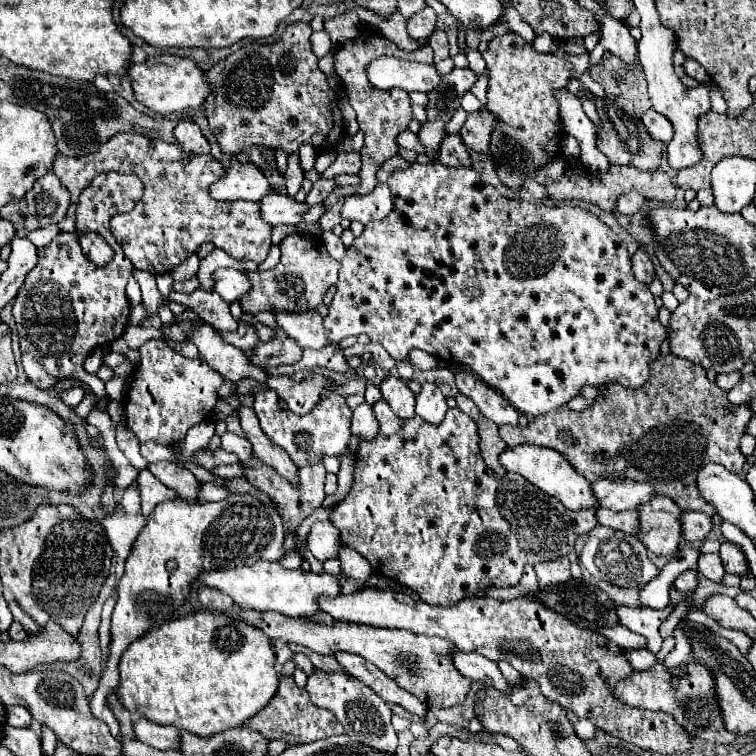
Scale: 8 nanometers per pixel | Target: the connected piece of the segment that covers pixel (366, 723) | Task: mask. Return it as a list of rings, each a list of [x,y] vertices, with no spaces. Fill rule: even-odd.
[[[313,672],[307,680],[305,690],[309,692],[309,698],[317,708],[325,708],[333,712],[333,716],[341,722],[345,728],[345,734],[359,744],[377,748],[381,752],[395,754],[397,750],[397,734],[391,726],[391,710],[387,702],[377,696],[369,686],[349,678],[347,674],[327,674],[327,672]]]

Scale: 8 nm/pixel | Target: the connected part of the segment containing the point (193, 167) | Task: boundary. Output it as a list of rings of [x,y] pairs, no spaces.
[[[115,134],[109,142],[105,142],[95,154],[89,156],[57,156],[53,172],[61,180],[61,184],[71,192],[71,206],[67,210],[67,216],[57,224],[63,232],[75,232],[75,210],[77,210],[77,200],[81,196],[81,190],[85,190],[97,174],[109,172],[109,170],[121,170],[121,174],[135,174],[141,178],[145,192],[143,198],[137,202],[137,206],[127,212],[127,214],[115,214],[111,218],[111,232],[117,238],[117,244],[123,248],[125,256],[133,262],[135,270],[145,270],[151,274],[165,274],[179,262],[183,262],[187,256],[191,256],[203,242],[213,242],[217,248],[225,250],[229,256],[237,260],[253,260],[253,262],[263,262],[269,254],[271,248],[271,232],[273,226],[265,224],[261,220],[261,206],[255,202],[245,202],[245,200],[213,200],[209,196],[209,184],[221,180],[225,176],[225,166],[215,160],[211,154],[201,154],[201,156],[187,156],[187,152],[181,152],[177,144],[169,144],[163,140],[153,140],[143,134]]]

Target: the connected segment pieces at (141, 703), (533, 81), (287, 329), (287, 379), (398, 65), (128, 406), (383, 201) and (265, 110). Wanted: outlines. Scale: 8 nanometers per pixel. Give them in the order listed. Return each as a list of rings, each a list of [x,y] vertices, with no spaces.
[[[211,610],[189,612],[177,620],[151,628],[145,636],[127,646],[119,662],[119,672],[121,682],[117,696],[129,712],[143,714],[147,720],[157,724],[173,724],[179,730],[199,736],[241,726],[245,720],[253,718],[255,712],[261,712],[265,704],[269,704],[279,684],[271,640],[259,628]]]
[[[507,32],[503,36],[495,36],[489,42],[489,48],[483,52],[489,70],[489,90],[487,90],[487,108],[499,118],[499,126],[491,138],[491,156],[497,160],[499,180],[507,186],[519,188],[527,180],[533,178],[535,170],[545,164],[549,158],[559,154],[561,144],[561,122],[557,102],[553,98],[553,88],[565,88],[571,78],[571,64],[557,54],[541,54],[533,46],[527,46],[525,40],[515,34]]]
[[[271,310],[271,312],[275,314],[275,322],[277,322],[279,330],[285,332],[291,340],[295,340],[303,350],[305,348],[319,350],[329,344],[325,338],[325,330],[323,330],[323,316],[317,310],[313,310],[313,312],[275,312],[275,310]]]
[[[309,372],[301,382],[295,382],[291,376],[281,374],[267,376],[267,386],[275,390],[279,398],[287,402],[289,410],[297,416],[307,414],[321,400],[321,392],[325,388],[337,388],[337,384],[331,378],[319,372]]]
[[[377,58],[367,66],[369,82],[377,88],[403,88],[407,92],[431,92],[441,84],[441,76],[433,64],[409,62],[399,58]]]
[[[149,340],[139,348],[139,352],[141,364],[131,378],[125,398],[126,426],[136,433],[140,443],[179,444],[189,428],[209,418],[219,400],[217,390],[223,384],[223,376],[203,358],[191,360],[175,354],[163,340]]]
[[[377,184],[377,188],[371,194],[353,194],[347,196],[341,208],[341,216],[347,220],[359,220],[361,224],[367,224],[371,220],[383,220],[393,208],[391,192],[387,184]]]
[[[293,22],[283,36],[273,44],[247,44],[229,54],[207,72],[211,94],[205,100],[205,112],[209,128],[215,134],[219,148],[231,156],[245,150],[251,144],[263,144],[267,148],[283,148],[287,154],[307,142],[319,150],[333,148],[341,136],[341,110],[337,106],[337,94],[327,86],[327,76],[317,68],[317,56],[311,50],[311,26],[307,22]]]

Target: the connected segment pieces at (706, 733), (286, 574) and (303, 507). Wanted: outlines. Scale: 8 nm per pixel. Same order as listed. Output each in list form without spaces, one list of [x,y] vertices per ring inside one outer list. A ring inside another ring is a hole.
[[[655,664],[651,670],[633,672],[629,678],[621,680],[615,686],[615,692],[613,694],[619,700],[623,700],[625,704],[635,706],[635,708],[669,712],[695,738],[703,738],[703,740],[715,742],[715,744],[729,744],[729,742],[735,740],[735,736],[731,732],[727,732],[725,726],[723,726],[721,710],[719,710],[719,704],[715,700],[713,686],[709,682],[687,682],[681,688],[677,686],[673,690],[669,686],[669,678],[671,678],[671,674],[667,672],[667,668],[663,664]]]
[[[259,560],[253,566],[241,566],[233,570],[221,570],[221,572],[205,572],[201,576],[201,582],[207,586],[213,586],[227,596],[233,598],[233,602],[241,608],[253,608],[253,610],[275,610],[285,616],[311,616],[313,612],[321,612],[317,608],[317,600],[321,596],[337,596],[339,594],[339,576],[327,574],[327,572],[303,572],[299,570],[287,570],[279,562],[265,562]]]
[[[251,458],[249,462],[243,462],[243,466],[247,468],[245,478],[249,480],[249,484],[257,486],[261,492],[269,494],[271,500],[279,506],[279,514],[285,522],[285,526],[289,526],[291,530],[295,530],[299,526],[299,522],[303,522],[311,512],[315,512],[323,500],[325,500],[325,492],[323,492],[323,484],[325,484],[325,468],[323,464],[313,464],[313,466],[305,466],[299,468],[299,486],[295,488],[293,484],[289,484],[285,478],[277,476],[273,468],[269,468],[267,464],[263,464],[259,458]]]

